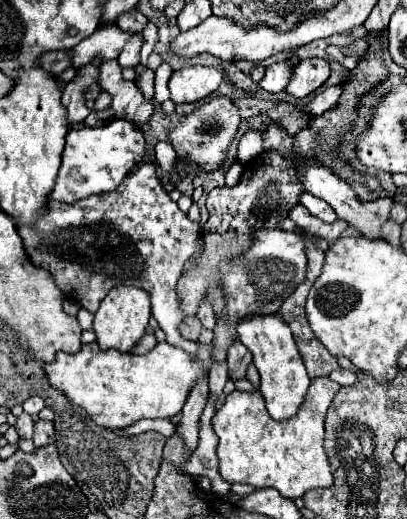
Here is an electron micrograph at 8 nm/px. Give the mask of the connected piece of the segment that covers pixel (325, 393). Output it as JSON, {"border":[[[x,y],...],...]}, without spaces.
{"border":[[[313,378],[297,414],[289,420],[273,420],[265,408],[259,390],[231,392],[223,406],[215,412],[211,424],[219,436],[217,456],[223,480],[235,484],[251,484],[255,488],[277,488],[285,498],[299,498],[311,488],[331,486],[333,476],[323,450],[323,420],[327,408],[341,386],[331,378]]]}

